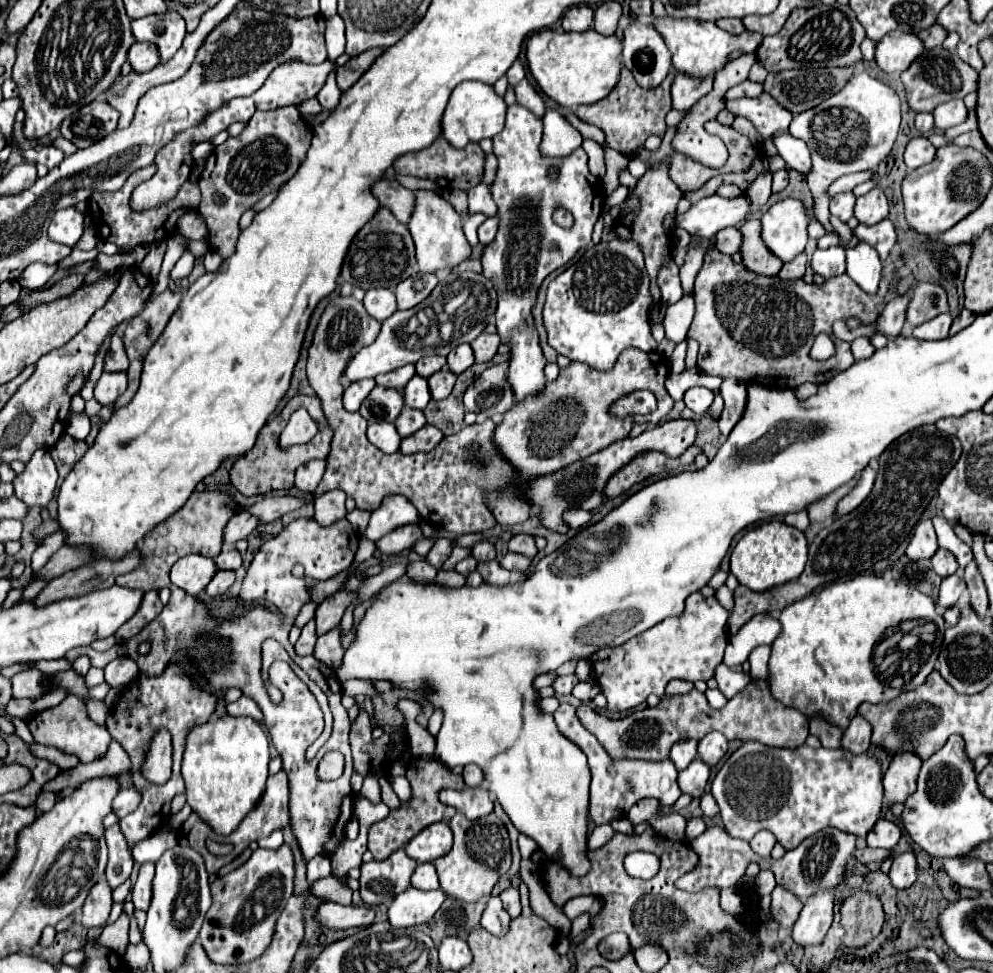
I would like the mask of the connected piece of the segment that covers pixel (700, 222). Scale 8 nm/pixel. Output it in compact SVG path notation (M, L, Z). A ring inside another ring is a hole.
M709 195L699 203L691 205L691 209L683 215L677 215L677 227L685 229L695 237L713 237L717 231L725 227L739 225L749 211L747 199L723 199L719 195Z

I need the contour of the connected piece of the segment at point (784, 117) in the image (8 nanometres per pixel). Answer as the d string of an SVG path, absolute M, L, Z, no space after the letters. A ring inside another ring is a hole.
M761 93L755 99L741 97L731 103L731 113L735 117L745 117L753 123L763 139L769 139L773 133L787 131L791 123L791 113L783 109L771 95Z

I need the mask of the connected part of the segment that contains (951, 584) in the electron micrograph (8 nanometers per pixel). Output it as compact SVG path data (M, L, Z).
M959 573L945 577L943 583L941 583L937 605L945 607L945 609L953 607L959 601L959 597L963 595L963 591L965 591L965 581L963 581L963 577Z

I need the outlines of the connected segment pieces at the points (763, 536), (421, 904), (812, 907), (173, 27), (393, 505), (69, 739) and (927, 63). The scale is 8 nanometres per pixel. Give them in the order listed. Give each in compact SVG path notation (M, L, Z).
M781 521L763 523L747 531L731 553L731 573L737 581L751 591L767 591L797 579L807 561L807 539L799 529L793 529Z
M407 887L391 903L387 911L389 923L391 927L411 927L411 925L427 923L443 901L445 901L445 893L441 889L419 891L415 887Z
M819 891L807 899L799 919L791 929L791 937L801 947L819 945L833 921L833 891Z
M175 11L135 19L131 21L131 29L135 31L137 41L149 41L157 47L163 63L167 63L167 59L175 55L187 33L183 17Z
M391 495L383 501L383 505L371 513L369 525L365 529L365 537L373 543L379 541L379 537L395 531L401 525L411 525L419 521L417 509L401 495Z
M67 695L57 707L45 709L41 713L37 713L37 717L31 717L27 721L31 735L35 739L35 743L43 743L49 747L55 747L63 753L71 753L77 755L79 759L83 759L83 763L87 761L95 761L97 757L105 755L111 735L107 733L105 727L95 725L89 717L87 717L87 709L85 709L85 701L77 695Z
M943 47L923 51L923 55L901 75L901 81L905 85L907 103L913 111L933 111L945 101L963 99L967 93L977 91L977 73L965 61L961 61L951 51L945 51Z

